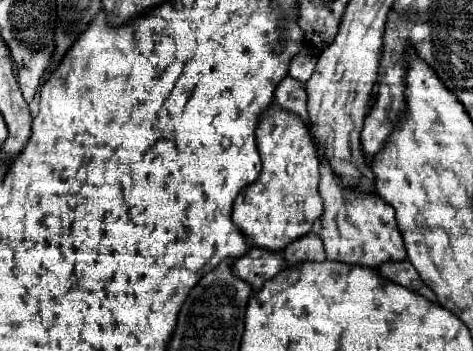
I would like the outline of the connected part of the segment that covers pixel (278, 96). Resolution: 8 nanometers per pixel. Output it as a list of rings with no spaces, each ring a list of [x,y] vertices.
[[[285,77],[275,89],[275,105],[279,105],[281,109],[287,109],[289,113],[299,115],[301,121],[307,127],[311,127],[311,121],[307,117],[307,91],[301,81],[293,77]]]

